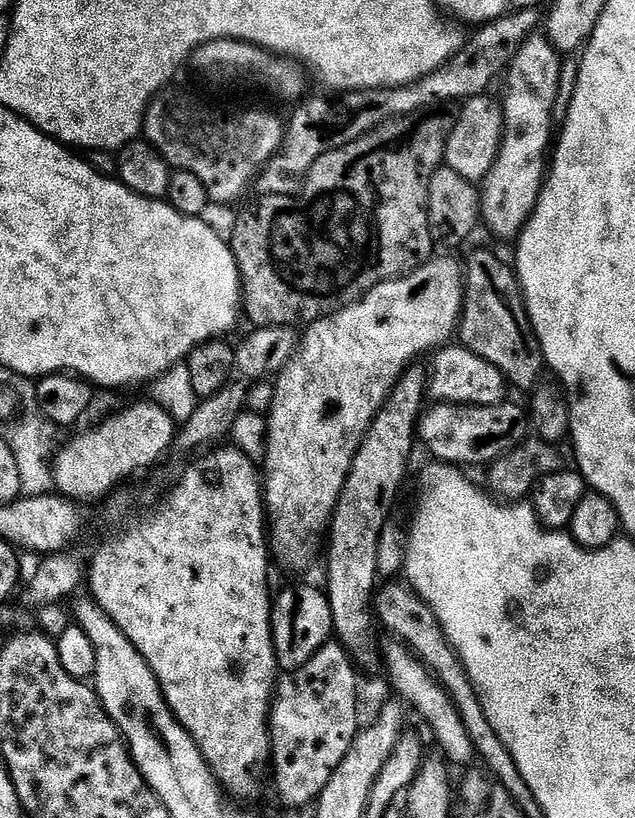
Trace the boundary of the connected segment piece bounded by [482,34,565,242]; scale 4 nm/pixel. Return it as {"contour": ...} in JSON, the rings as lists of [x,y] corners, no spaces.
{"contour":[[[533,34],[520,47],[506,73],[508,97],[502,100],[504,144],[491,174],[482,181],[482,220],[486,228],[488,224],[489,230],[500,240],[519,241],[536,205],[540,203],[540,194],[550,168],[550,149],[554,144],[552,115],[560,100],[564,60],[565,57],[547,35]]]}

